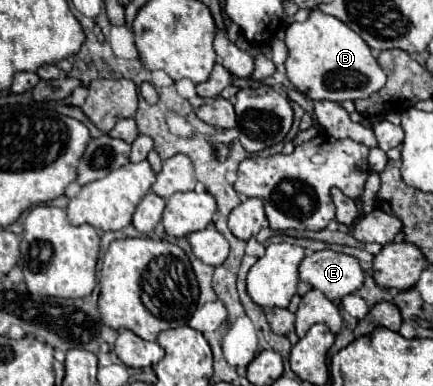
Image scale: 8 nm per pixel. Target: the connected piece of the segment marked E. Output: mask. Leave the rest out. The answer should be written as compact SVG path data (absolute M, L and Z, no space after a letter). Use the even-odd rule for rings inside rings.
M331 249L309 253L299 265L301 281L319 289L327 299L341 301L363 285L363 269L359 259Z

